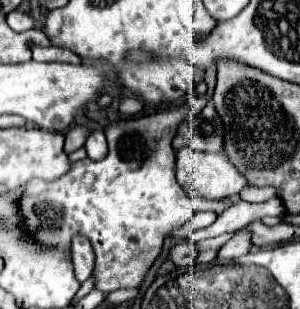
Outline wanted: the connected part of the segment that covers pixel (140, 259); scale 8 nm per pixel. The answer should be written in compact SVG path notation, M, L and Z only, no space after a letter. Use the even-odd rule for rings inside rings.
M196 97L194 109L190 105L168 109L150 117L130 119L130 121L116 121L108 125L106 139L110 153L102 161L82 159L72 163L72 171L62 175L54 181L32 179L22 187L24 199L20 199L20 211L24 211L24 219L28 219L28 227L36 231L40 243L52 243L52 247L64 247L70 251L70 241L74 235L82 235L92 243L94 249L94 289L102 293L110 293L116 289L138 289L144 281L154 259L162 253L164 237L184 223L198 211L216 211L222 213L230 203L228 201L208 201L200 197L192 197L176 183L174 177L174 151L172 151L172 137L176 135L176 127L192 113L200 111L206 105L204 97Z

